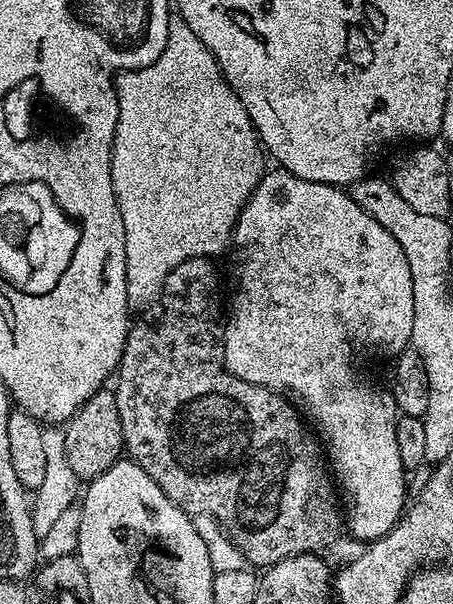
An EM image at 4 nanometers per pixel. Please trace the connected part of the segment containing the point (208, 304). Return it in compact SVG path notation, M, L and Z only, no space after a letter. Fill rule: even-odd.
M205 258L192 259L171 270L165 278L165 285L161 288L159 295L161 317L158 318L153 333L145 336L143 329L134 327L129 333L128 340L125 341L125 353L122 354L120 365L115 373L117 409L125 439L124 451L128 459L139 465L156 482L159 490L163 490L163 494L171 498L171 502L178 504L184 512L189 513L190 517L210 516L215 523L221 524L220 531L228 536L231 543L245 556L246 561L250 565L258 564L258 569L264 570L289 556L313 554L321 550L317 548L325 548L328 544L335 543L341 528L343 532L343 512L342 509L341 512L337 509L339 496L335 491L335 484L331 479L322 445L318 443L314 433L308 427L304 428L306 421L299 415L298 409L282 393L273 392L269 388L251 382L243 382L225 367L223 300L221 304L221 292L217 289L217 272L209 264L211 264L210 261Z

